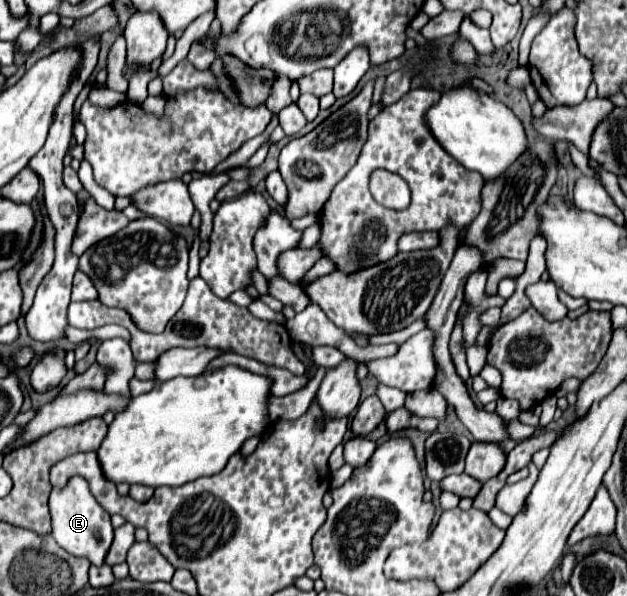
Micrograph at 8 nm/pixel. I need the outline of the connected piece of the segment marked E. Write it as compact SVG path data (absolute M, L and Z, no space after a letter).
M76 476L68 482L66 488L52 488L48 504L52 514L52 538L70 554L88 558L94 566L102 566L114 538L114 528L110 524L110 514L96 502L88 482Z

